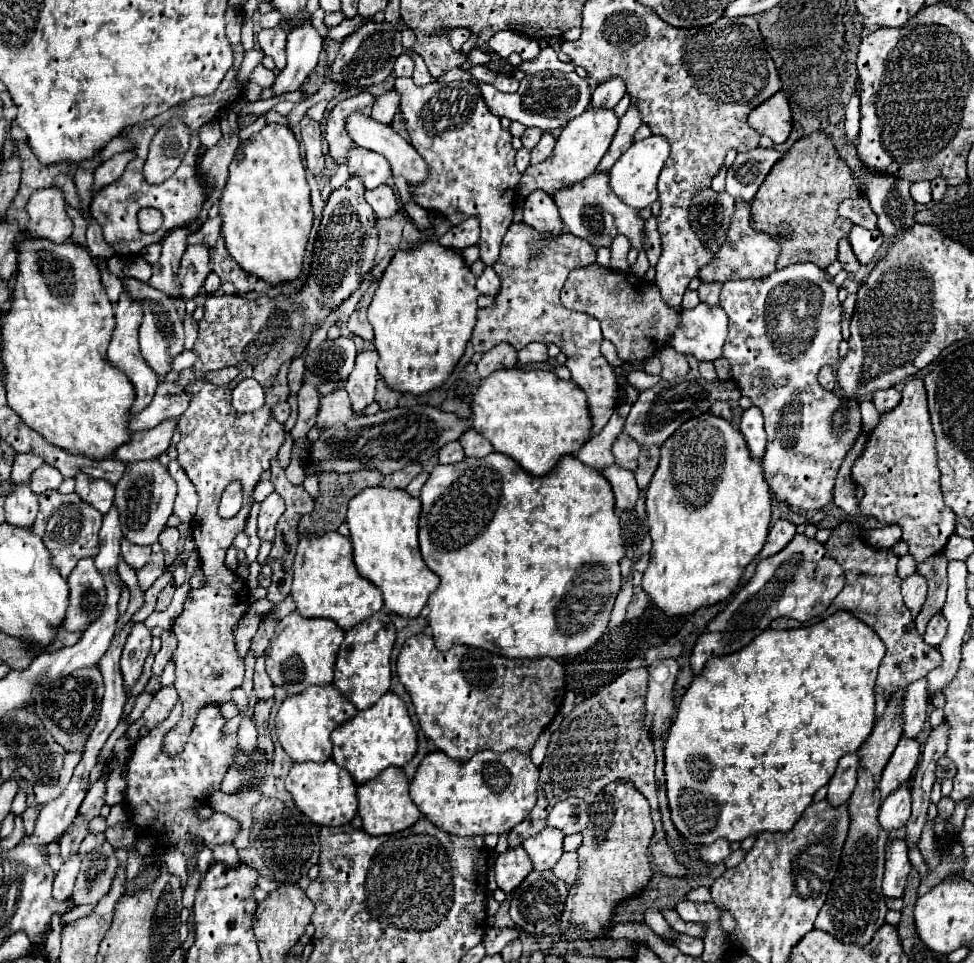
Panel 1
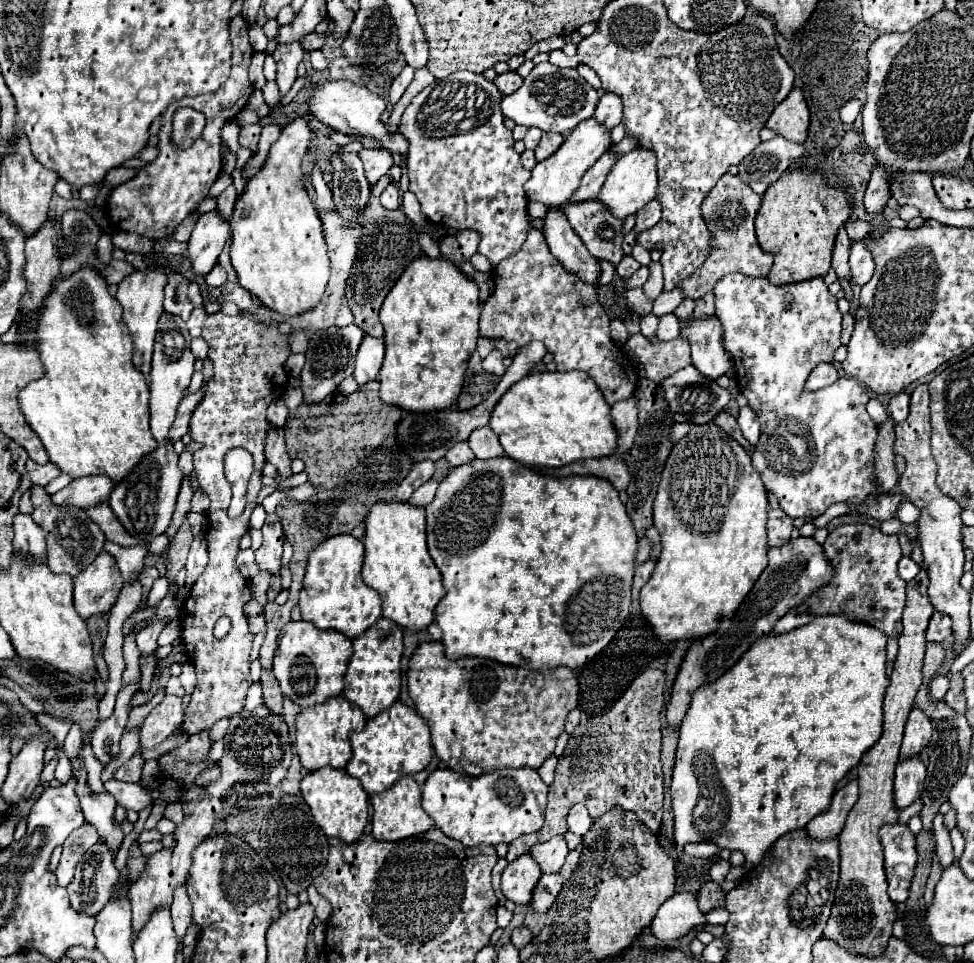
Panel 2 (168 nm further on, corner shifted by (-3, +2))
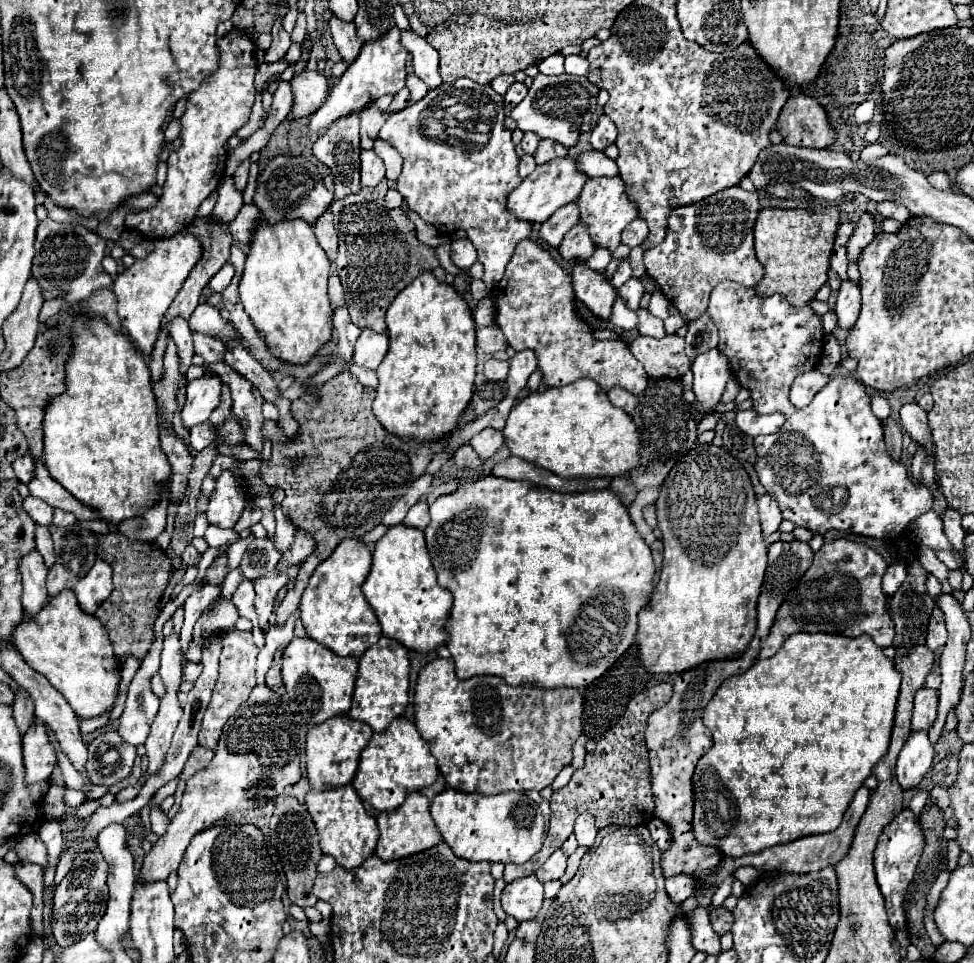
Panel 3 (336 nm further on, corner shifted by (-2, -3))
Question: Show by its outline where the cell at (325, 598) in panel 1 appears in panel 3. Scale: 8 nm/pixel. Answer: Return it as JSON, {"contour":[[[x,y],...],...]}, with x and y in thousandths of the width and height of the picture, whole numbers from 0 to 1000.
{"contour":[[[370,560],[351,562],[343,574],[324,589],[310,618],[308,634],[316,661],[337,672],[345,680],[359,680],[368,684],[374,680],[374,674],[382,672],[392,659],[390,647],[372,618],[372,607],[380,595],[380,587],[382,574]]]}

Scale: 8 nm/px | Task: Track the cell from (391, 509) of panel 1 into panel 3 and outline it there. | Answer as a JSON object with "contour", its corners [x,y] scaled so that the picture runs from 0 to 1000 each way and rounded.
{"contour":[[[417,545],[398,549],[384,568],[384,585],[372,614],[396,661],[429,678],[441,678],[458,670],[458,645],[464,632],[464,616],[448,605],[448,593],[441,585],[435,553],[431,549]]]}

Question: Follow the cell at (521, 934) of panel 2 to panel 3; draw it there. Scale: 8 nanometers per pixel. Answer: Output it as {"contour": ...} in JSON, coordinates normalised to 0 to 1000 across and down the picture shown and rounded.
{"contour":[[[550,954],[536,956],[532,961],[532,965],[530,965],[530,973],[532,975],[538,975],[538,977],[544,977],[544,979],[550,979],[552,971],[554,971],[554,958]]]}

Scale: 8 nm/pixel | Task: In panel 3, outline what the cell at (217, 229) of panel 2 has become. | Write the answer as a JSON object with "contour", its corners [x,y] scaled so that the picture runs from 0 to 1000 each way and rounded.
{"contour":[[[230,184],[228,190],[226,190],[226,194],[224,194],[224,200],[226,200],[226,205],[224,205],[224,211],[222,211],[220,219],[218,219],[218,225],[220,225],[222,229],[226,229],[228,234],[234,236],[236,229],[238,229],[238,227],[242,225],[242,221],[246,219],[246,215],[251,213],[251,209],[248,209],[248,198],[242,196],[238,184]]]}

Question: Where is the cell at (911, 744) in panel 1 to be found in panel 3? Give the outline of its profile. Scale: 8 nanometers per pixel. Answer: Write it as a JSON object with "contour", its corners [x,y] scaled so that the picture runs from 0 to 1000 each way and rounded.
{"contour":[[[945,713],[938,724],[936,759],[953,759],[961,747],[961,738],[963,738],[963,715]]]}

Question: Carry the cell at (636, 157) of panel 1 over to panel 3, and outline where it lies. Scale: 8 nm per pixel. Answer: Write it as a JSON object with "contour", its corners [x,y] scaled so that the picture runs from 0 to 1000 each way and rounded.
{"contour":[[[637,184],[604,186],[604,192],[600,192],[600,196],[593,205],[593,217],[595,217],[595,232],[604,236],[604,242],[610,250],[610,256],[620,256],[626,263],[630,263],[632,256],[639,252],[637,250],[639,238],[655,225],[655,217],[645,207],[643,196],[641,196],[641,188]]]}

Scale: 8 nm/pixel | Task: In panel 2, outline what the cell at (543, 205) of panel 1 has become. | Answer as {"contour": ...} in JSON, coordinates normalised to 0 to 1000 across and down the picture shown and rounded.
{"contour":[[[564,216],[557,226],[557,245],[562,249],[562,255],[566,264],[580,274],[584,282],[590,282],[597,287],[597,291],[605,295],[613,295],[615,287],[615,270],[607,266],[597,251],[597,247],[584,237],[582,226],[576,216]]]}

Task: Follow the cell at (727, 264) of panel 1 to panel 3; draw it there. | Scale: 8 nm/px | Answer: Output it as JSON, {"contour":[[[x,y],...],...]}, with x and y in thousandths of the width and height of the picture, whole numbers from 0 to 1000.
{"contour":[[[756,192],[688,221],[686,244],[678,254],[661,261],[661,277],[665,288],[700,327],[706,331],[719,329],[727,321],[729,304],[739,292],[749,290],[764,298],[776,298],[782,290],[784,277],[774,267],[772,252],[778,219],[778,200],[768,200]]]}

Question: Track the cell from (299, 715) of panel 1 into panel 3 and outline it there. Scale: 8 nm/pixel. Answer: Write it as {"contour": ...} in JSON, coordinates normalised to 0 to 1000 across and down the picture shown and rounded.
{"contour":[[[347,742],[320,755],[314,765],[314,801],[318,817],[343,819],[345,815],[359,815],[370,792],[370,782],[374,774],[382,767],[382,761],[384,759],[376,751],[363,749],[357,742]]]}

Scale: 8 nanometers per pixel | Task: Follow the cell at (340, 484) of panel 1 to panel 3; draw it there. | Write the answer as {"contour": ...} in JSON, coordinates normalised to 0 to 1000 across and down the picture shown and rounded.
{"contour":[[[351,385],[347,391],[339,394],[326,404],[326,412],[310,410],[308,414],[300,418],[300,431],[308,439],[308,450],[300,458],[292,454],[290,445],[283,439],[271,437],[271,452],[279,456],[281,466],[279,466],[277,479],[269,479],[265,493],[271,497],[273,504],[285,504],[287,508],[294,510],[294,518],[290,520],[290,529],[294,537],[304,547],[316,551],[326,564],[324,572],[312,585],[308,585],[302,612],[296,614],[292,624],[285,628],[283,647],[292,647],[306,632],[308,620],[316,607],[318,597],[333,580],[341,576],[345,566],[357,558],[372,560],[374,553],[382,551],[392,541],[392,535],[417,512],[419,504],[423,504],[427,495],[435,493],[437,483],[446,475],[446,468],[441,462],[431,462],[423,456],[411,458],[388,439],[388,435],[382,429],[384,410],[386,410],[384,404],[374,402],[368,396],[363,396],[359,385]]]}

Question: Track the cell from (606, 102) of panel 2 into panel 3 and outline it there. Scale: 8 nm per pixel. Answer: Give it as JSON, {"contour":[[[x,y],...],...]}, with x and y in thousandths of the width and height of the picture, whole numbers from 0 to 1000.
{"contour":[[[618,119],[614,124],[614,128],[610,130],[608,138],[606,138],[606,148],[608,148],[608,155],[612,157],[620,157],[624,151],[628,151],[632,146],[632,130],[626,126],[624,119]]]}

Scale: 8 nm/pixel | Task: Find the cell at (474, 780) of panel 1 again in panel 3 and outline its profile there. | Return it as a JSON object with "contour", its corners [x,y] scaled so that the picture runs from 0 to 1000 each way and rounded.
{"contour":[[[458,819],[446,828],[444,850],[454,865],[456,873],[478,894],[501,894],[501,896],[530,896],[536,898],[544,894],[561,871],[563,863],[563,834],[554,828],[552,821],[540,823],[513,823],[513,826],[493,826],[493,823],[474,823]]]}

